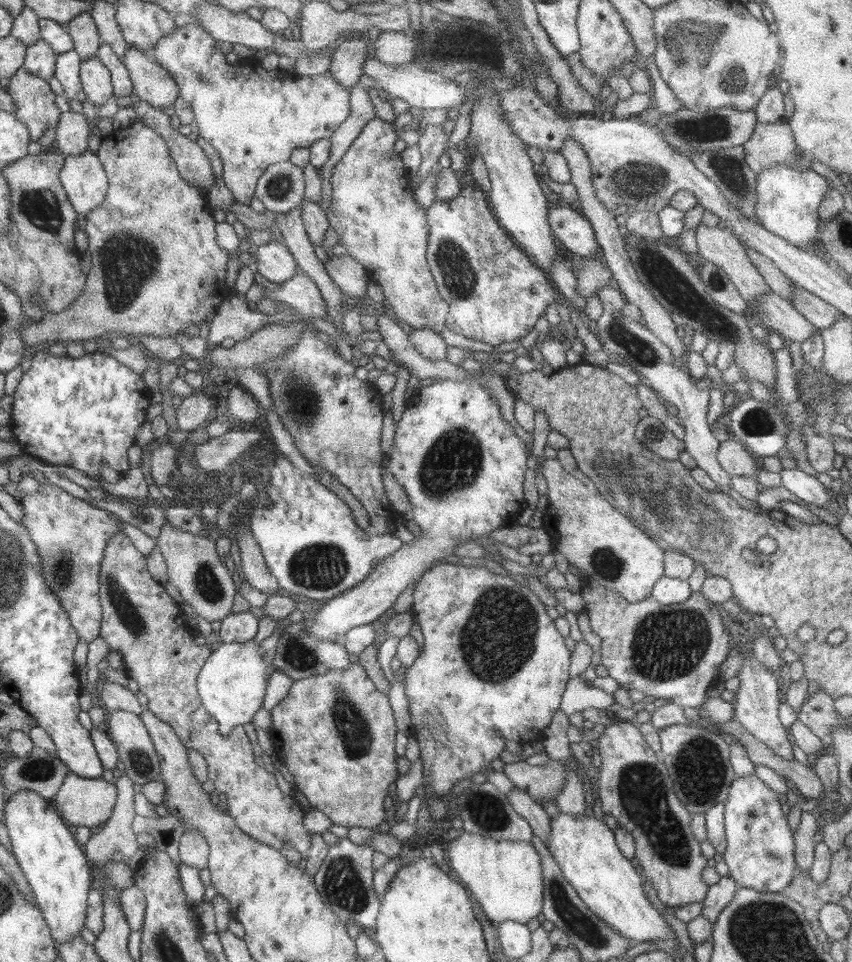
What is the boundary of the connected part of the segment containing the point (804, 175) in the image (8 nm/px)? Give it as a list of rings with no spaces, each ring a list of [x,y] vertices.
[[[775,164],[757,174],[757,201],[755,204],[758,222],[765,230],[784,238],[792,246],[807,250],[820,238],[819,206],[830,183],[826,177],[812,170],[802,170],[787,164]]]

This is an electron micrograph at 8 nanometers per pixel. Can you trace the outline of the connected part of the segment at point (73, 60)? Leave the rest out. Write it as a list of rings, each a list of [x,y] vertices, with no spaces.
[[[74,49],[57,55],[54,76],[61,82],[66,98],[84,103],[87,98],[79,75],[81,61]]]

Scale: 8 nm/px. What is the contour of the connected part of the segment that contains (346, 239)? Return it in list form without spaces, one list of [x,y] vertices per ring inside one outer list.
[[[378,117],[369,120],[343,157],[334,165],[330,175],[331,205],[325,213],[341,244],[366,270],[371,281],[382,286],[385,299],[391,304],[390,313],[404,320],[413,329],[432,329],[440,334],[448,318],[448,303],[440,296],[427,263],[430,229],[424,207],[414,201],[412,176],[395,151],[395,130],[388,121]]]

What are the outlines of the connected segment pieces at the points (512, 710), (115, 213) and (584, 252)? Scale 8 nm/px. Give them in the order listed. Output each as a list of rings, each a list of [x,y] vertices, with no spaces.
[[[446,562],[435,563],[430,570],[416,581],[413,592],[413,605],[411,614],[414,621],[418,622],[424,636],[424,647],[416,657],[413,665],[407,670],[403,670],[399,675],[405,683],[406,694],[410,704],[410,717],[412,719],[413,736],[418,741],[421,750],[423,762],[423,779],[424,783],[432,787],[434,794],[440,799],[427,799],[430,806],[430,818],[433,824],[446,816],[446,806],[444,798],[452,790],[452,786],[459,780],[469,778],[476,773],[484,773],[490,768],[490,762],[499,758],[500,753],[505,750],[507,740],[520,741],[522,744],[527,742],[542,741],[543,730],[551,724],[552,718],[561,705],[561,698],[565,691],[565,686],[569,675],[569,666],[571,663],[571,651],[564,645],[564,637],[558,633],[554,619],[552,619],[546,609],[545,604],[527,588],[527,585],[520,584],[512,580],[509,576],[501,576],[490,572],[486,567],[462,566],[460,564],[447,564]]]
[[[135,122],[127,130],[116,130],[116,134],[108,133],[103,137],[100,148],[96,152],[100,162],[106,171],[109,187],[105,199],[95,208],[92,209],[86,217],[85,233],[88,235],[87,252],[92,259],[92,268],[86,275],[86,280],[81,295],[60,314],[48,314],[40,322],[28,323],[26,327],[20,330],[22,340],[27,346],[42,347],[54,342],[66,344],[68,341],[97,340],[108,336],[129,336],[134,335],[154,335],[157,337],[175,338],[181,330],[189,326],[198,326],[207,318],[212,318],[219,309],[221,301],[232,296],[233,291],[226,285],[226,266],[228,266],[229,252],[226,252],[220,245],[216,244],[215,226],[217,222],[212,216],[212,207],[208,205],[204,195],[200,193],[200,188],[188,184],[178,172],[176,163],[171,157],[171,152],[164,142],[164,139],[153,128],[146,126],[143,122]]]
[[[562,201],[554,202],[550,205],[548,220],[554,238],[560,240],[570,252],[574,252],[574,256],[600,255],[592,225],[579,210]]]

